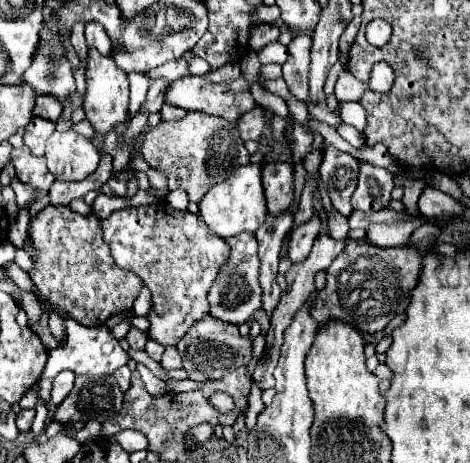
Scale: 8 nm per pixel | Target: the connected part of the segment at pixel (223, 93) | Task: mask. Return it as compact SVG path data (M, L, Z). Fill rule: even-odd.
M250 51L246 55L246 69L242 71L242 75L236 81L232 81L232 83L212 83L212 81L206 81L204 77L198 77L198 75L186 75L186 77L176 79L168 85L166 95L164 95L164 103L172 105L172 107L182 107L182 109L188 109L188 111L204 111L204 113L210 113L210 115L220 115L220 117L228 119L230 123L234 123L240 113L246 113L246 111L256 107L256 101L252 97L250 87L258 81L258 71L260 71L258 55L254 51Z

